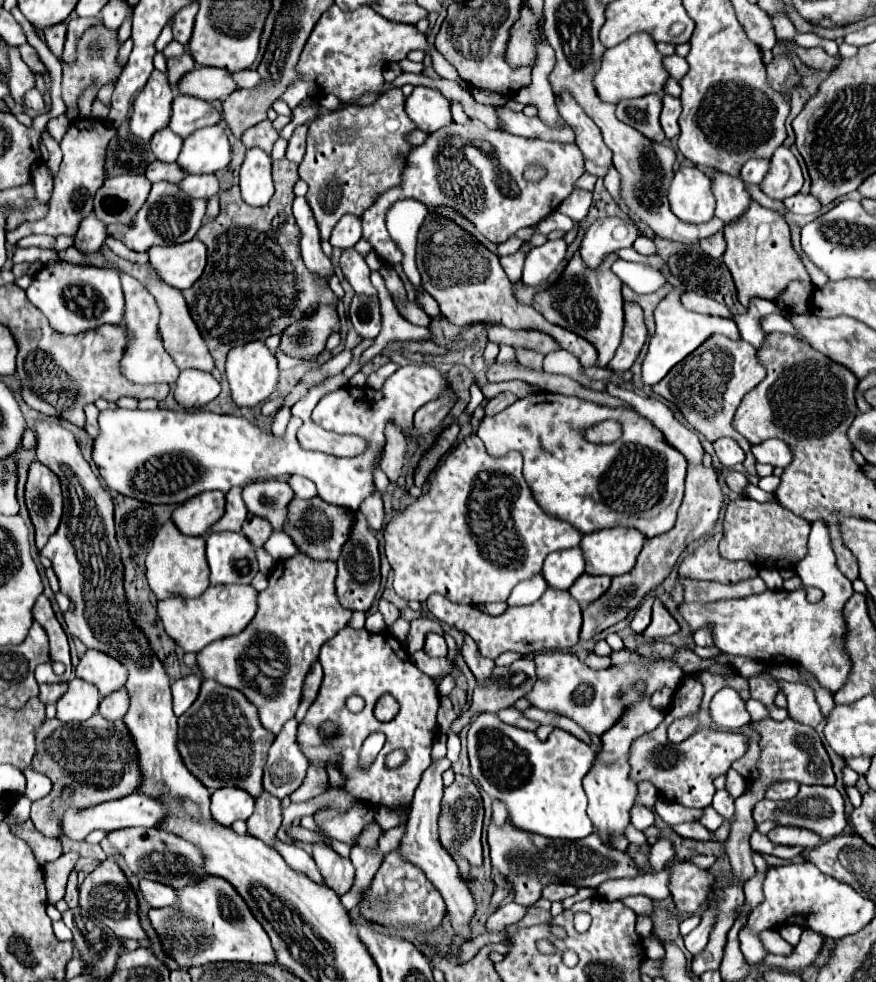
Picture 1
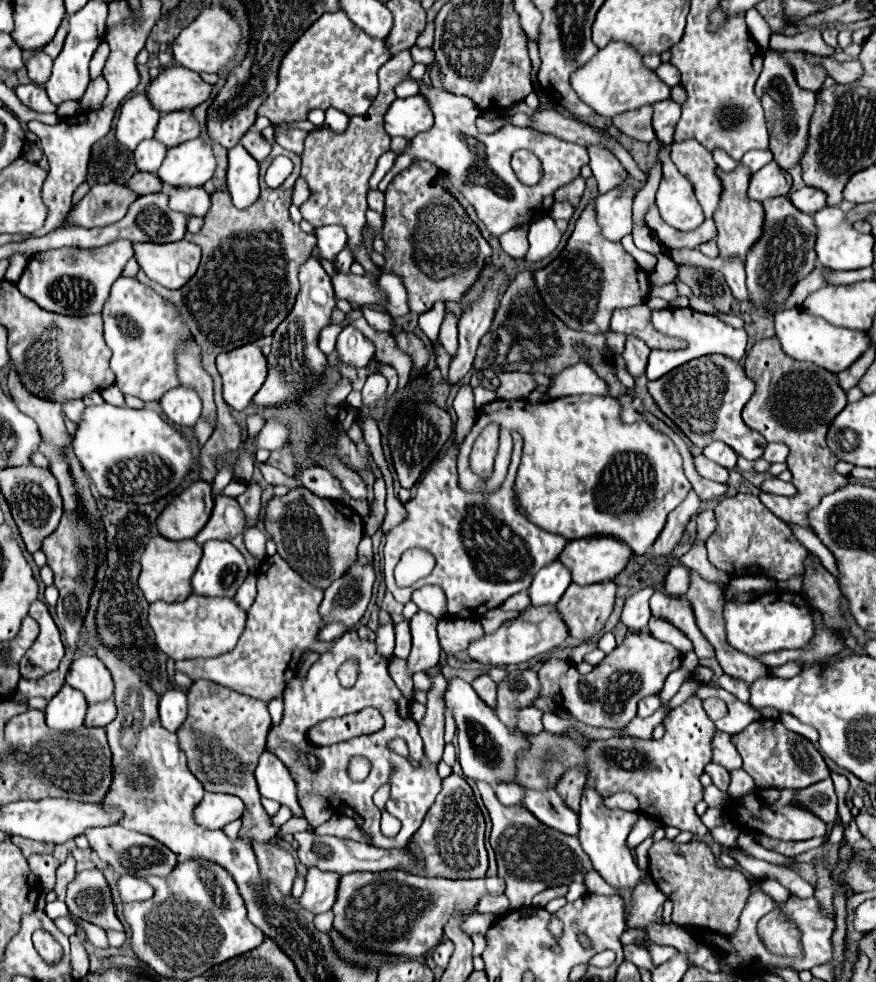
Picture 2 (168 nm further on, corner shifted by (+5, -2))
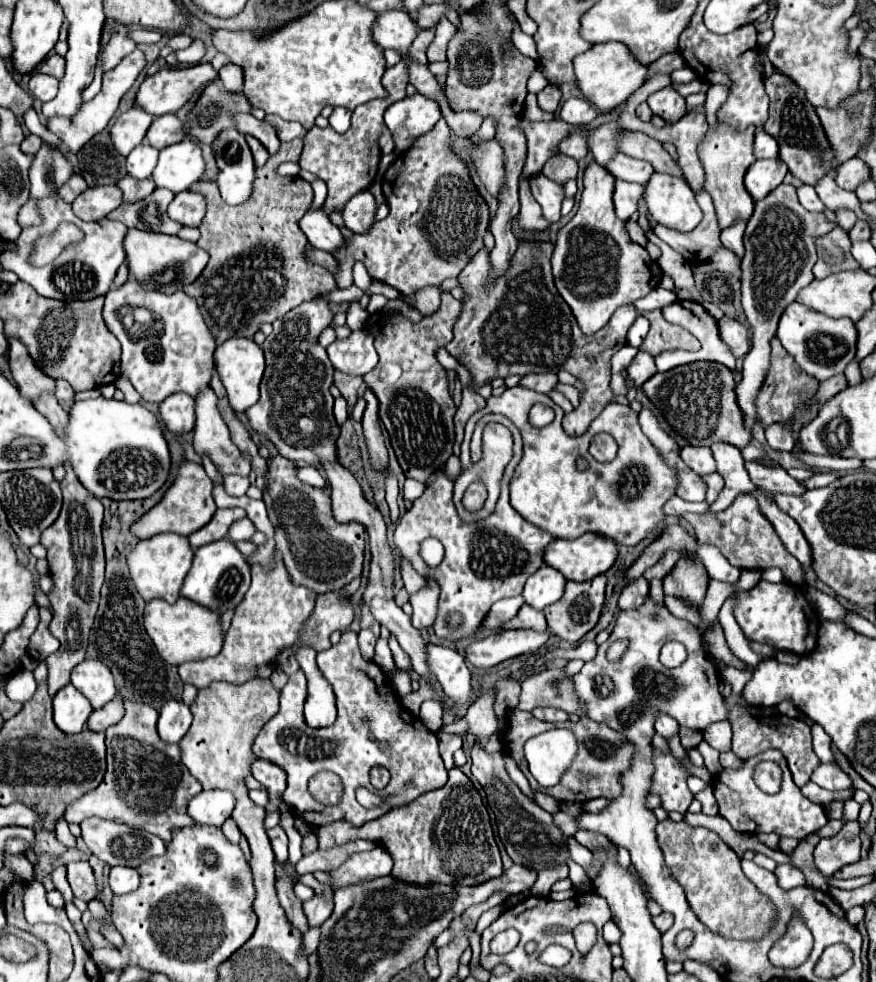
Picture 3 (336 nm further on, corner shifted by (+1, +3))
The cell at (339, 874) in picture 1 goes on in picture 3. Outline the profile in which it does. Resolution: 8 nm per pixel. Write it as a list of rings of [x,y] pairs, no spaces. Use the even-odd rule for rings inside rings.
[[[318,895],[312,897],[310,901],[306,901],[306,903],[304,903],[304,913],[306,913],[308,925],[310,925],[310,927],[318,927],[318,925],[322,925],[322,923],[330,917],[332,907],[334,907],[334,905],[332,905],[330,901],[320,899]]]

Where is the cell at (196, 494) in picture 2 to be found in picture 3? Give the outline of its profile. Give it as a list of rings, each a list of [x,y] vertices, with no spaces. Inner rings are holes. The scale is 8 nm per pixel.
[[[184,461],[180,465],[180,469],[178,469],[178,477],[168,487],[164,497],[148,513],[144,513],[138,519],[138,523],[134,523],[130,527],[130,531],[138,539],[150,539],[150,537],[154,537],[158,533],[178,533],[178,535],[188,537],[190,533],[202,529],[218,509],[216,503],[214,503],[214,497],[212,497],[212,487],[214,485],[212,485],[212,481],[206,475],[202,465],[192,463],[192,461]]]

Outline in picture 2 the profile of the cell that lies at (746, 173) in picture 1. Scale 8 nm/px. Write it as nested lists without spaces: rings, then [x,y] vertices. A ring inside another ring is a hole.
[[[754,150],[754,152],[746,154],[746,156],[740,160],[740,164],[746,166],[746,168],[750,168],[750,172],[756,172],[756,170],[760,170],[760,168],[762,168],[766,162],[770,162],[770,160],[772,160],[772,152]]]

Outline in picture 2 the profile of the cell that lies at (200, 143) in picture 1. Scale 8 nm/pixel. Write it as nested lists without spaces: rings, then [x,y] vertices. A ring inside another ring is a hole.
[[[202,138],[168,148],[166,160],[156,172],[166,186],[204,186],[216,172],[216,158],[212,146]]]

